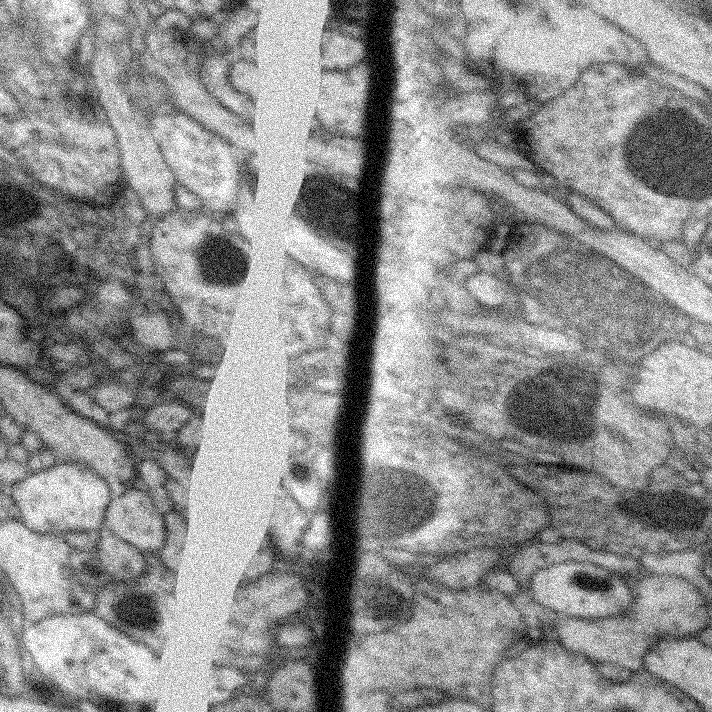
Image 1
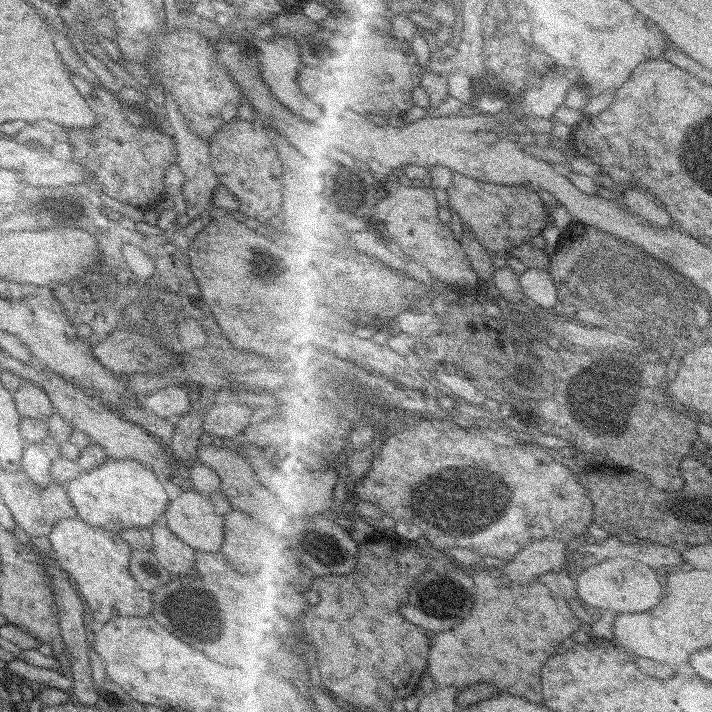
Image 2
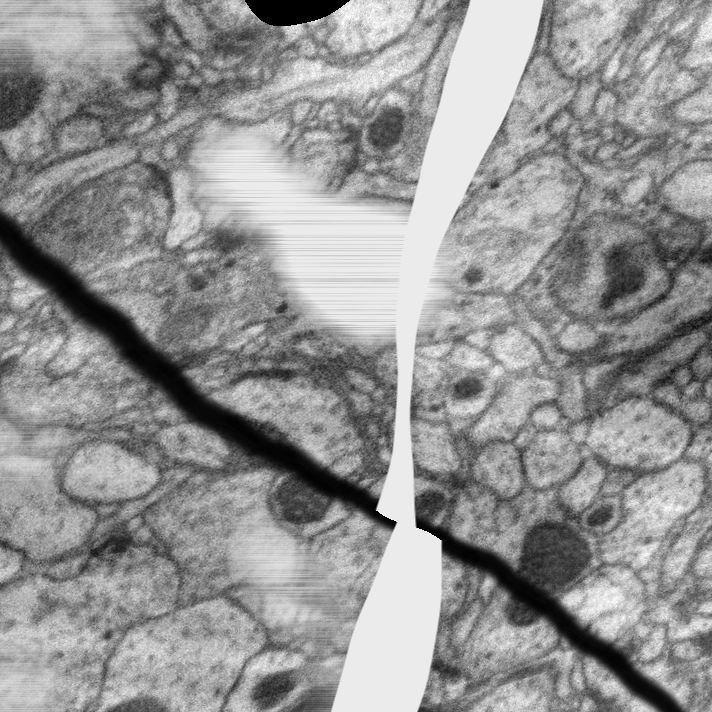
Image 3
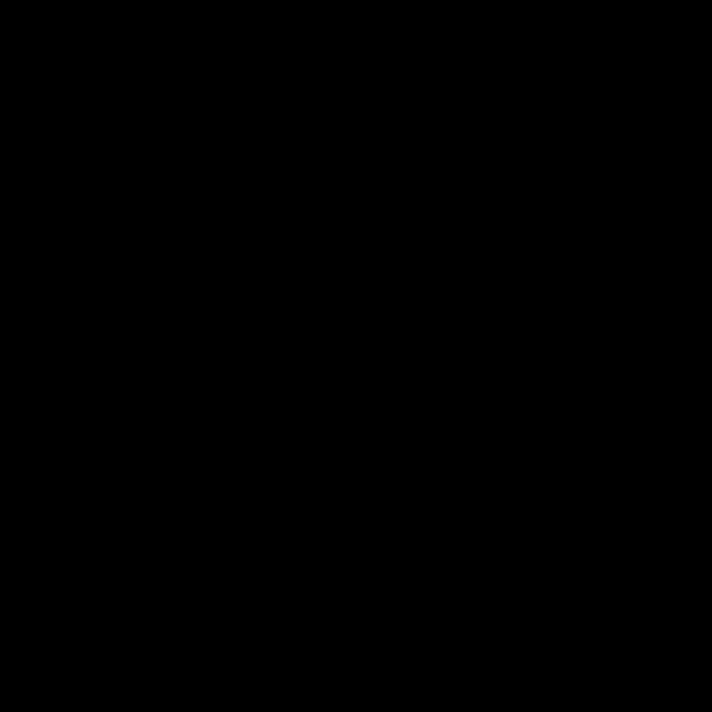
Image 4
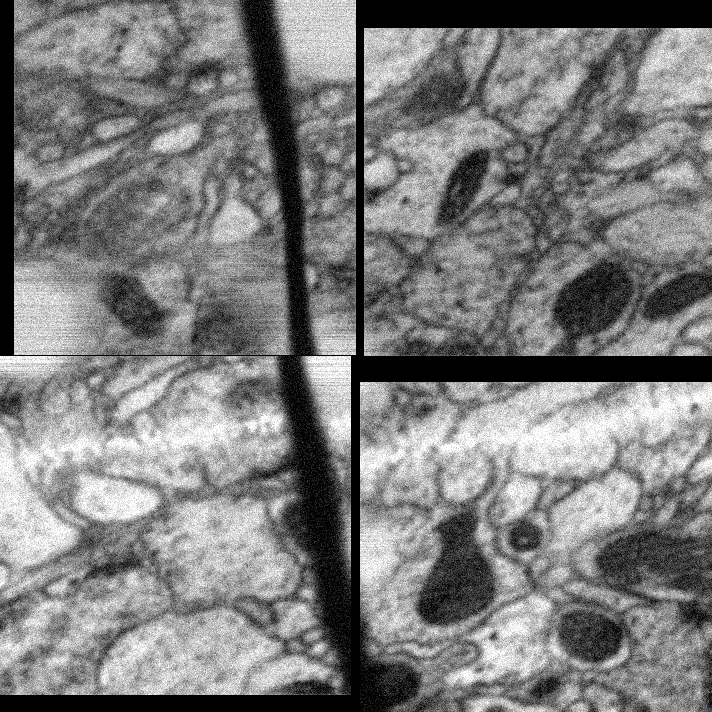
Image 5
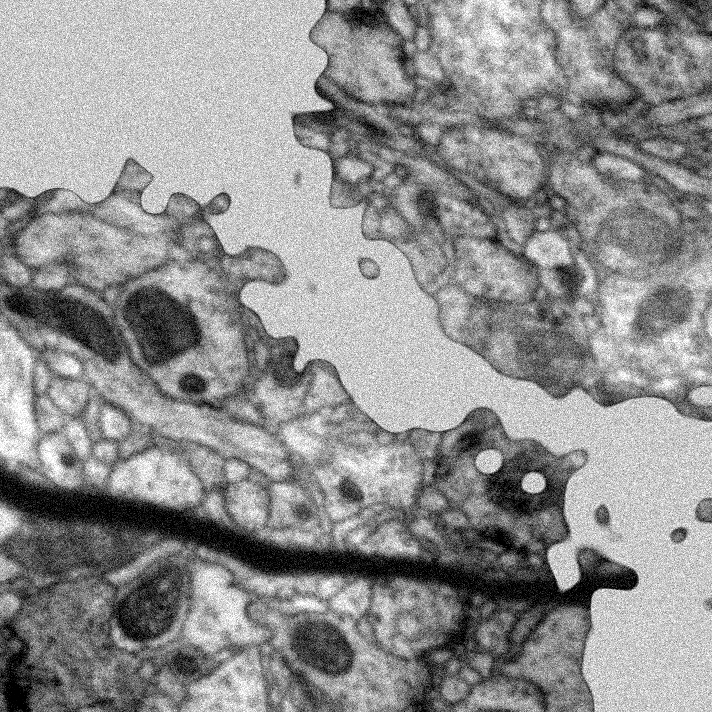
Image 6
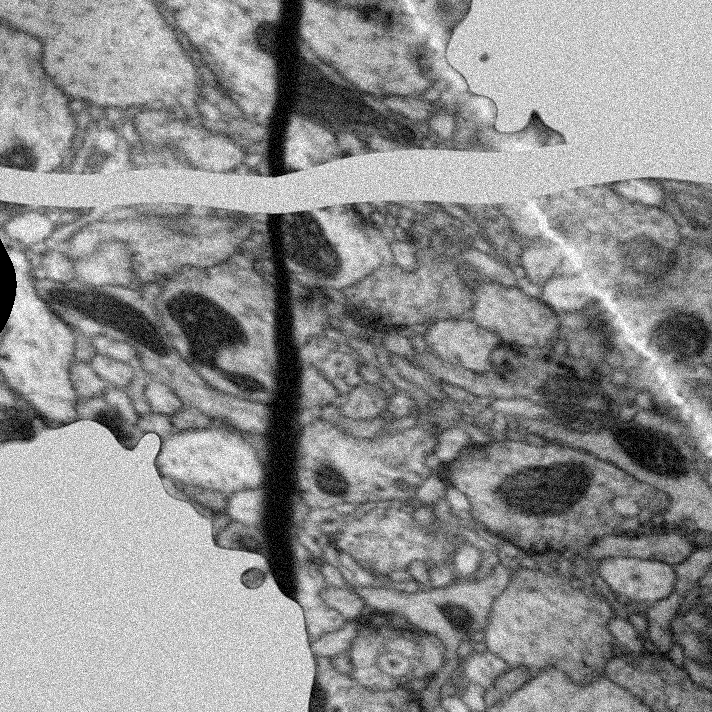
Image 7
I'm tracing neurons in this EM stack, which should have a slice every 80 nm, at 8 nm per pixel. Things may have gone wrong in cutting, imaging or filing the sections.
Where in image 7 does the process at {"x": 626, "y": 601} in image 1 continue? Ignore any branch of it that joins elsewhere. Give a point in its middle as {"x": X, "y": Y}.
{"x": 641, "y": 580}

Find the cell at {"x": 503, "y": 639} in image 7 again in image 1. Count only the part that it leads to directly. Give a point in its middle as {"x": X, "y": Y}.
{"x": 460, "y": 635}

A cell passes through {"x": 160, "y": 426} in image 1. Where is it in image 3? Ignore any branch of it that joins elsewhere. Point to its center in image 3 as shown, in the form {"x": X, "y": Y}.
{"x": 514, "y": 351}

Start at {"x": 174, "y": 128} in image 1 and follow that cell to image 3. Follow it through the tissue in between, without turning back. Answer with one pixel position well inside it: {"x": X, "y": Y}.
{"x": 541, "y": 93}

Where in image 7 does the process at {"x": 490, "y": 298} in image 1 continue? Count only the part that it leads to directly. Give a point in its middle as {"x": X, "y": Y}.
{"x": 563, "y": 295}

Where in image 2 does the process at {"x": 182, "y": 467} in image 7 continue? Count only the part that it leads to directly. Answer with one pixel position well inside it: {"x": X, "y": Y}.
{"x": 119, "y": 494}

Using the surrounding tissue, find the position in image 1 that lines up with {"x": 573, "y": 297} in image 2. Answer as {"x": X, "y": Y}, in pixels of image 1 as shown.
{"x": 525, "y": 296}

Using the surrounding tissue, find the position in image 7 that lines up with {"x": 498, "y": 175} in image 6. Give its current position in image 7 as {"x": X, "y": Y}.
{"x": 518, "y": 220}

